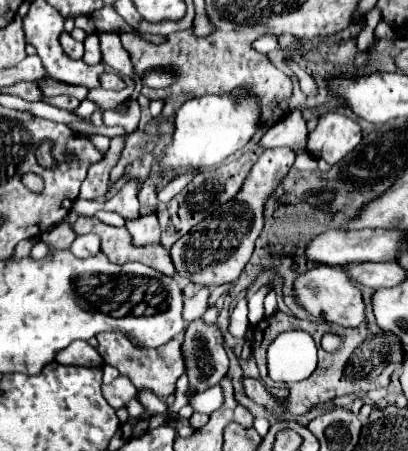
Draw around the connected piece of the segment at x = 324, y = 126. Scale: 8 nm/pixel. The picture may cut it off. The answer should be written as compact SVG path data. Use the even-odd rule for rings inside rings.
M328 111L318 119L318 125L308 135L308 151L330 165L340 163L363 136L360 125L340 112Z

